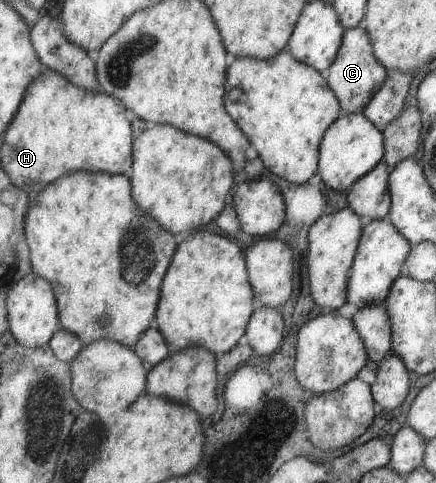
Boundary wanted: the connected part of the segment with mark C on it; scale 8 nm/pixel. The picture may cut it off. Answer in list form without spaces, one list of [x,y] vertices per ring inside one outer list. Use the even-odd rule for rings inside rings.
[[[360,25],[344,30],[336,57],[324,74],[342,113],[361,112],[386,79],[385,67],[373,56],[367,31]]]

